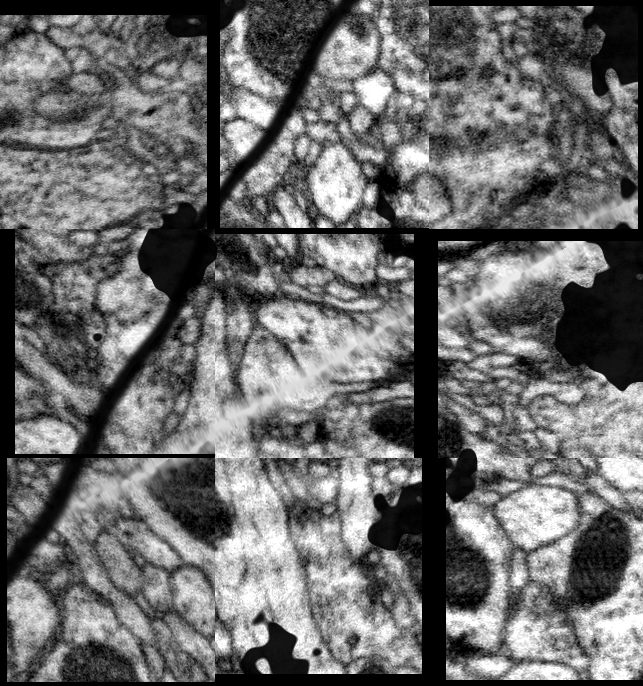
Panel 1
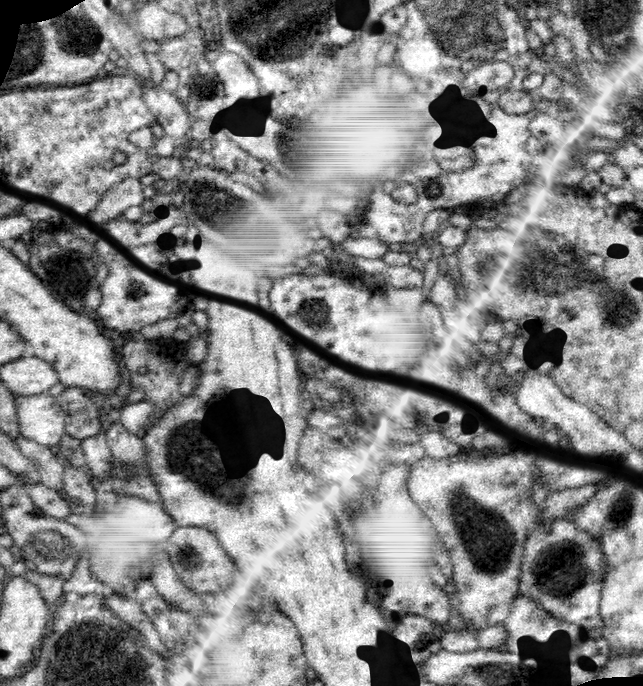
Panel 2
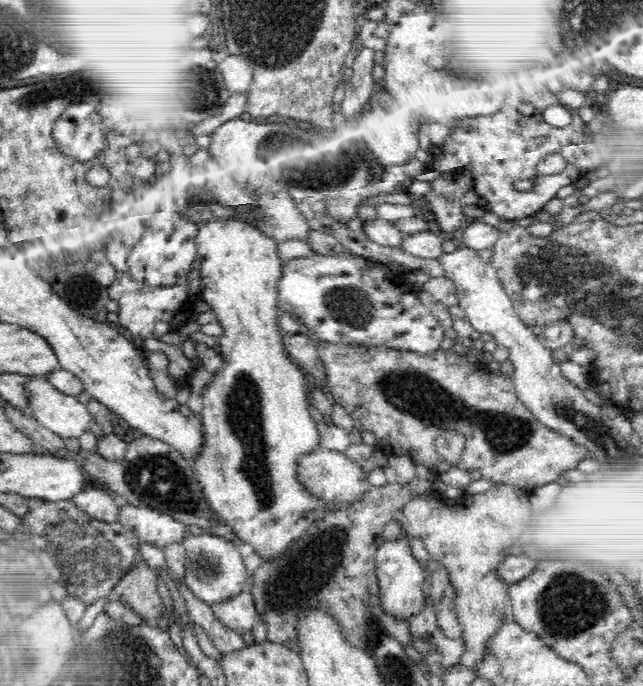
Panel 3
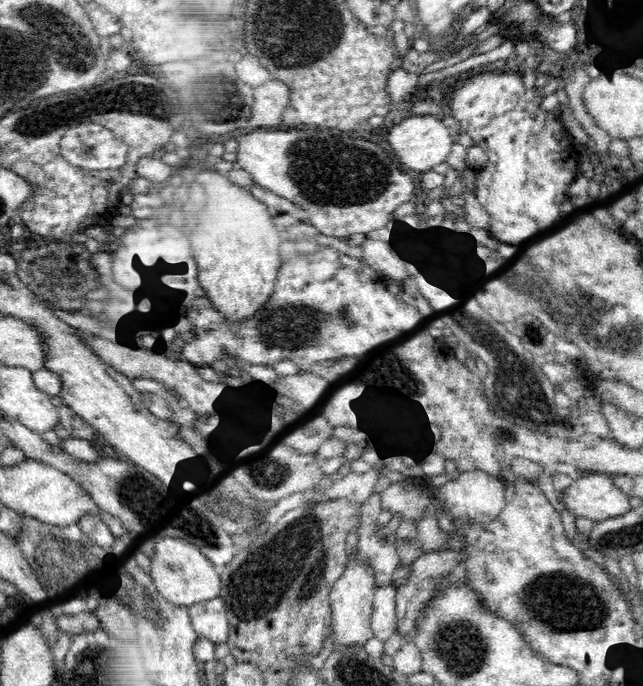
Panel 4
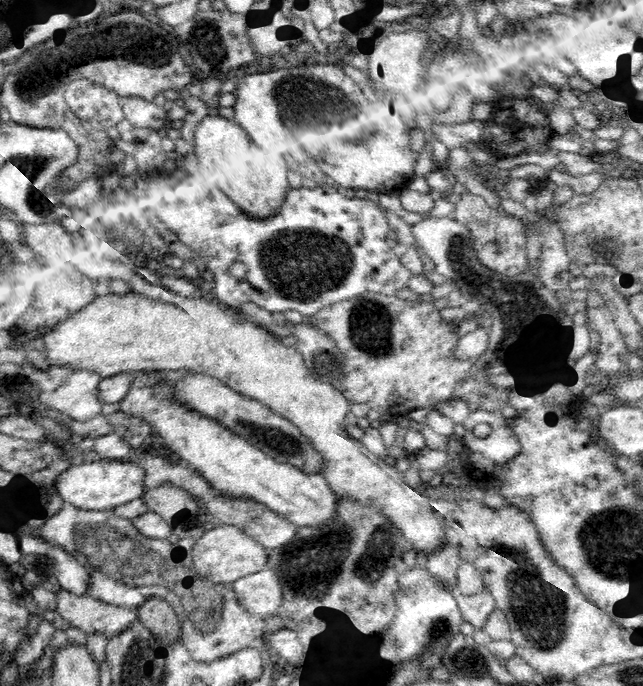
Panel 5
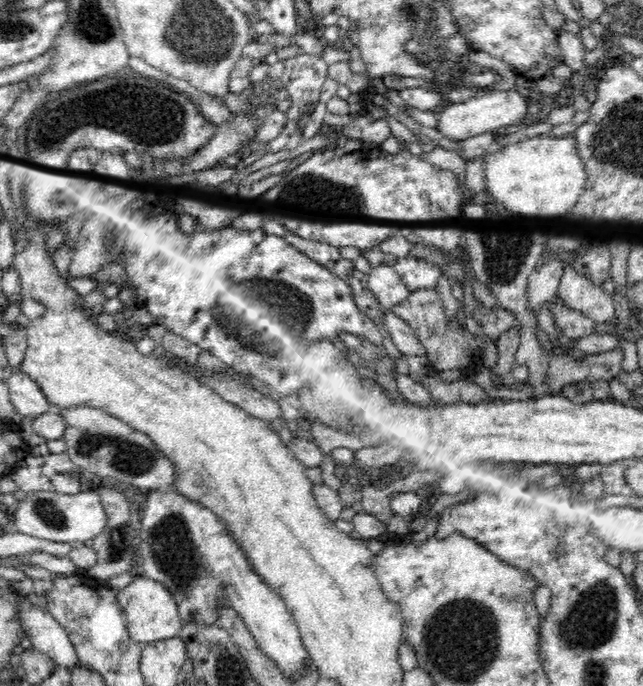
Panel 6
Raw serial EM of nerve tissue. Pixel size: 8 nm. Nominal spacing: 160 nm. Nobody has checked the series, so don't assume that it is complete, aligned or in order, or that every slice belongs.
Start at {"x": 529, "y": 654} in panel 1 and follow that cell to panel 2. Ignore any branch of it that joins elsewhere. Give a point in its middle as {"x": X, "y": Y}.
{"x": 565, "y": 571}

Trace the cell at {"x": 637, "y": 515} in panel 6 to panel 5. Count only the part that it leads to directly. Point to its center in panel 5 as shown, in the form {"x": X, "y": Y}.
{"x": 630, "y": 431}

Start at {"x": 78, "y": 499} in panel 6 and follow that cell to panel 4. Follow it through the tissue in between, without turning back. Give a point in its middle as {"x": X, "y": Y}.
{"x": 49, "y": 494}

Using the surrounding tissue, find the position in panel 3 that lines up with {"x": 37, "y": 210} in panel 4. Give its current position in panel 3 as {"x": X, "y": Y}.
{"x": 23, "y": 214}

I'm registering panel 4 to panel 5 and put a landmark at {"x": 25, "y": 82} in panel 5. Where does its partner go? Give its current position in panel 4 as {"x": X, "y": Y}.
{"x": 24, "y": 129}

